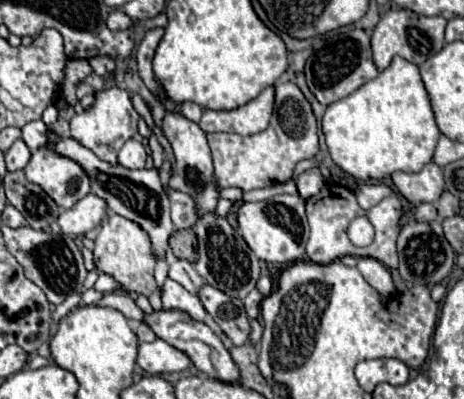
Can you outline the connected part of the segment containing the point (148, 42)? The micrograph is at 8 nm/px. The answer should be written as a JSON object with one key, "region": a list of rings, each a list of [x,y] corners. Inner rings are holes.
{"region":[[[154,27],[154,29],[146,31],[146,35],[144,35],[144,39],[142,39],[140,47],[138,47],[138,53],[136,53],[140,77],[142,77],[142,81],[146,83],[146,87],[150,91],[160,91],[160,85],[152,75],[152,57],[154,57],[154,51],[156,51],[162,35],[164,35],[162,27]]]}

